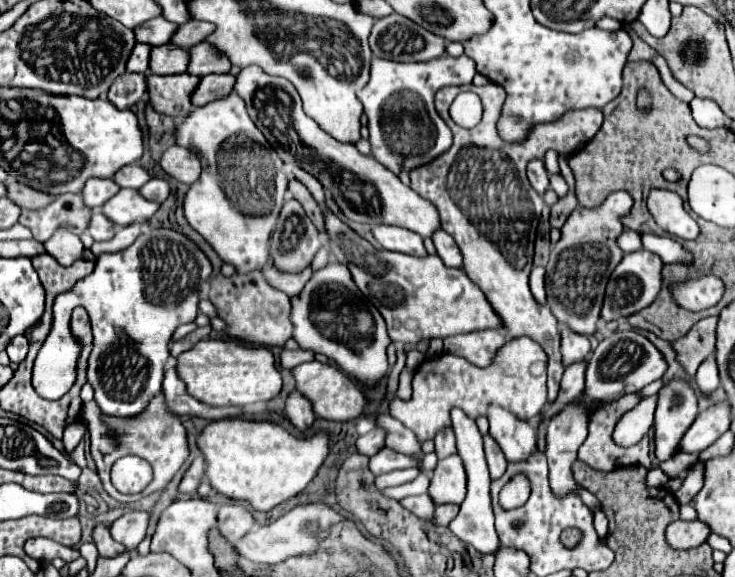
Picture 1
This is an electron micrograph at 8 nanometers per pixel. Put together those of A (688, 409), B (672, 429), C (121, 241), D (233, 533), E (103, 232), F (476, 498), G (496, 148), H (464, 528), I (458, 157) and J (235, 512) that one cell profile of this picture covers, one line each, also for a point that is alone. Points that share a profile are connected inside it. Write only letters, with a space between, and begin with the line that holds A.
A B
C
D J
E
F H
G I

